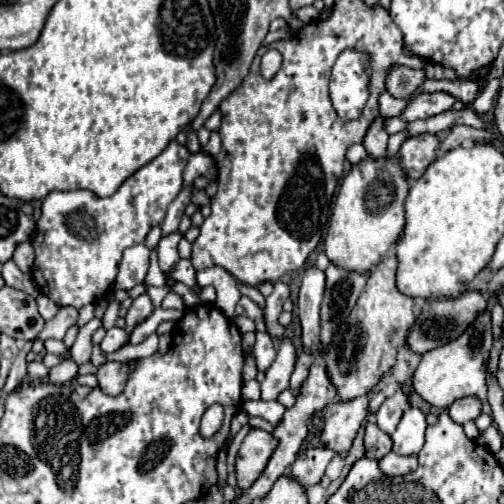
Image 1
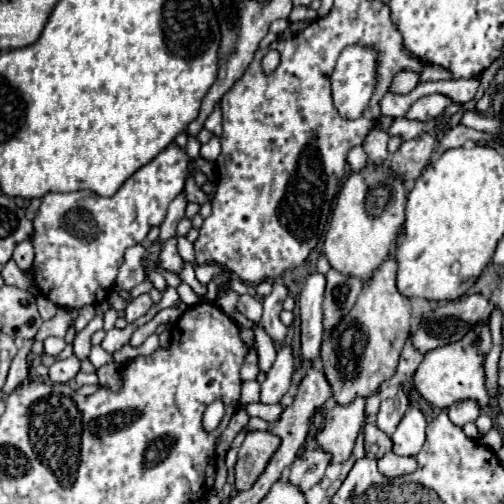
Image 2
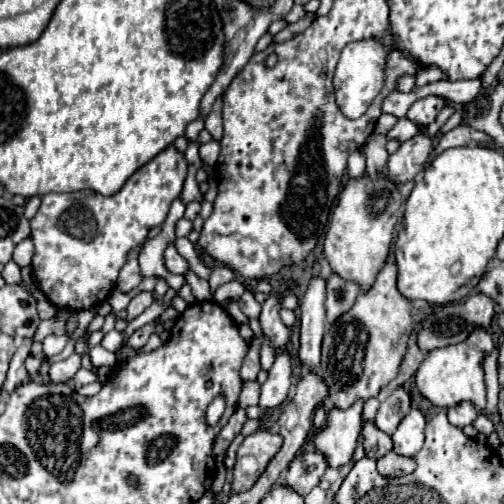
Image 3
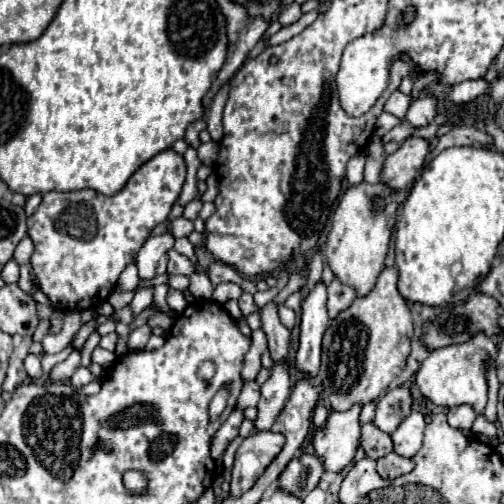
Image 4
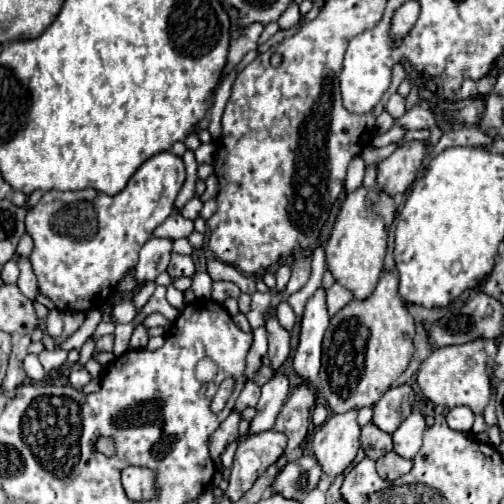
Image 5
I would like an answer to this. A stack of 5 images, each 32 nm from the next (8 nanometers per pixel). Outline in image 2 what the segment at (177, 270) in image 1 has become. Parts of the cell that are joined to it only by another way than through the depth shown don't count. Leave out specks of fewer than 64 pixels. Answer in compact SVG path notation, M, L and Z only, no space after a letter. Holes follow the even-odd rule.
M184 262L182 264L182 270L178 272L178 278L182 280L182 282L186 282L200 298L204 296L204 292L206 292L206 286L202 286L198 280L196 280L196 276L194 276L194 266L190 264L190 262Z

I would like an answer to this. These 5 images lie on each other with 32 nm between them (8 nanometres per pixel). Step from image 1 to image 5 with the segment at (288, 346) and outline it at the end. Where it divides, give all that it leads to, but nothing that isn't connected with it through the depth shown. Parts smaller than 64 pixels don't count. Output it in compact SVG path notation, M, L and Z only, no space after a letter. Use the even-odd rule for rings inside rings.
M276 370L274 376L262 386L262 396L256 404L256 416L250 422L250 434L272 430L274 420L288 398L288 392L290 392L290 386L288 386L286 374L280 374L280 370Z

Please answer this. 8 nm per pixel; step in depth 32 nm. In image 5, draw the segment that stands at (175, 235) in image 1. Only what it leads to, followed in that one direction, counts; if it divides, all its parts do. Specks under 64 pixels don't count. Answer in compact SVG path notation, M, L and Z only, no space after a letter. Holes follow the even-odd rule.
M172 252L174 256L170 258L170 264L168 268L172 270L172 278L174 276L192 276L194 274L194 262L190 256L182 256L182 254L176 254Z

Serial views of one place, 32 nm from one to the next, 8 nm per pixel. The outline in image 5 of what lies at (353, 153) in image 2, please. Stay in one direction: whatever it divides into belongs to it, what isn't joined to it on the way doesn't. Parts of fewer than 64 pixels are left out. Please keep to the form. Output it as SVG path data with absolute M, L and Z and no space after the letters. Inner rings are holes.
M354 156L352 162L348 164L348 174L346 174L346 192L352 192L352 188L358 188L364 178L364 160L362 156Z

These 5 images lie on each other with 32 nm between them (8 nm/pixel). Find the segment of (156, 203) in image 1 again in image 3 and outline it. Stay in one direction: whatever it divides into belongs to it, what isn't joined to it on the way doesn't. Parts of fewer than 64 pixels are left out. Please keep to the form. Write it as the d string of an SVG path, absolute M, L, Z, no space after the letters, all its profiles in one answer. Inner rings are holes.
M168 146L136 170L114 196L100 196L92 190L46 194L38 214L30 220L30 238L36 248L32 274L44 296L56 308L66 310L92 308L104 302L114 290L126 252L142 246L150 228L164 222L172 200L182 192L186 172L186 156L176 146Z

